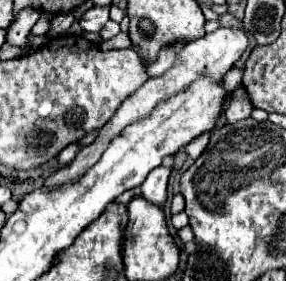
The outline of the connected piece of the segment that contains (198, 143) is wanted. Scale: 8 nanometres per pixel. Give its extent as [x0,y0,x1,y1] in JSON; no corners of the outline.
[186,130,212,160]

